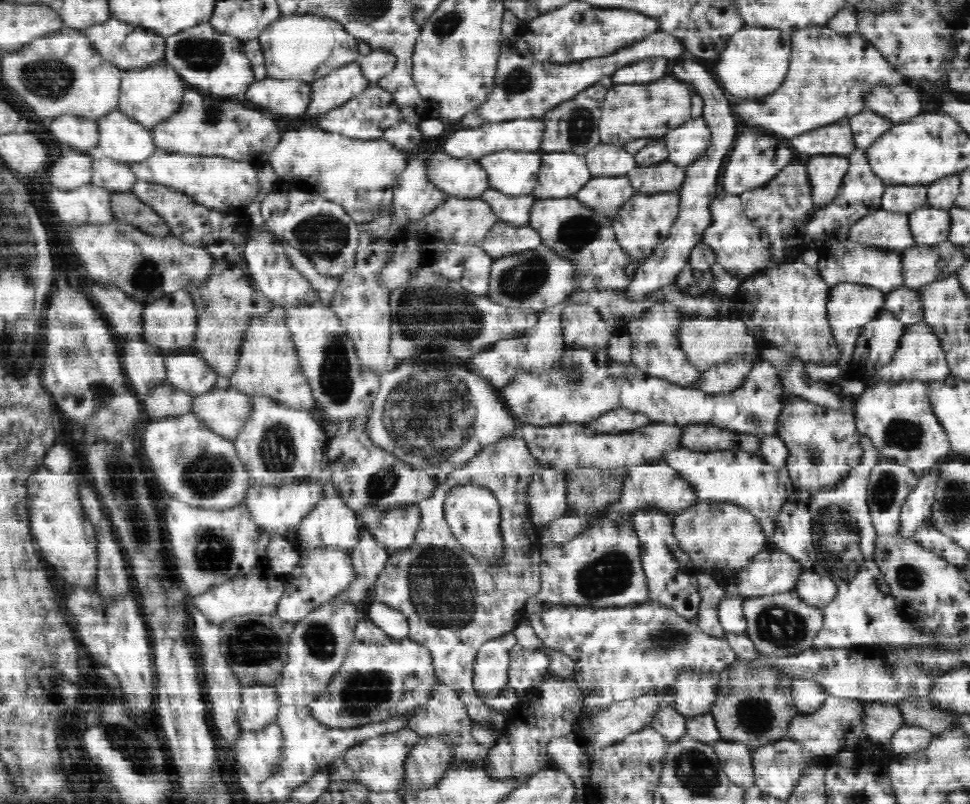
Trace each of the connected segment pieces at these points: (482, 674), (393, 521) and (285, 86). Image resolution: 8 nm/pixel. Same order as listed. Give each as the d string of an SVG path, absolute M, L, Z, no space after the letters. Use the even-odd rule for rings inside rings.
M512 632L480 646L473 666L473 685L478 694L499 695L509 686L509 654L516 643L516 635Z
M418 503L391 507L390 510L366 506L359 520L365 524L369 533L387 548L388 554L392 555L398 550L405 550L414 542L421 522L421 512Z
M268 76L255 80L243 94L246 96L246 102L258 108L270 110L274 114L298 116L308 110L312 90L310 82Z

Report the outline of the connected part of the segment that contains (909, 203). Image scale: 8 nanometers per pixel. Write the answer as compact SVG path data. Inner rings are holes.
M887 185L881 198L881 208L898 213L911 213L927 205L927 185Z

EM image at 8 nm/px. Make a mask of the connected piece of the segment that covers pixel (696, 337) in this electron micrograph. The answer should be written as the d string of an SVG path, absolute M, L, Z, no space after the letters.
M679 310L681 314L683 314L682 323L680 323L679 329L679 346L681 347L681 350L686 354L686 357L688 358L688 363L692 364L694 367L696 367L698 370L701 371L701 373L704 373L705 370L708 370L708 368L712 366L716 366L720 363L726 363L727 361L730 361L731 359L736 358L736 356L740 356L743 354L743 352L749 352L750 355L756 356L758 355L758 346L756 341L753 339L752 335L749 334L749 332L746 332L746 323L742 322L740 318L737 318L736 316L726 316L722 317L717 315L714 317L714 314L710 314L708 317L702 317L700 314L684 314L682 311Z

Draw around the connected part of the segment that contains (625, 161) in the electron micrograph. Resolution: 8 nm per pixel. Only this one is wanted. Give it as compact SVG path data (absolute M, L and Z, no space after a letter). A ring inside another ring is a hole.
M600 142L584 155L593 176L627 175L637 166L635 158L623 147Z

